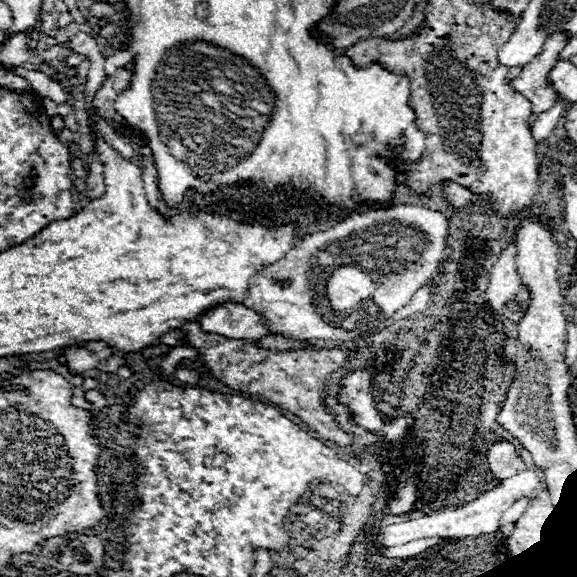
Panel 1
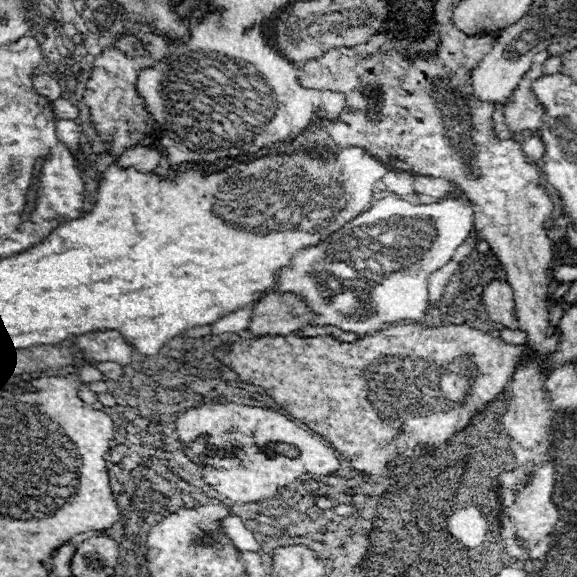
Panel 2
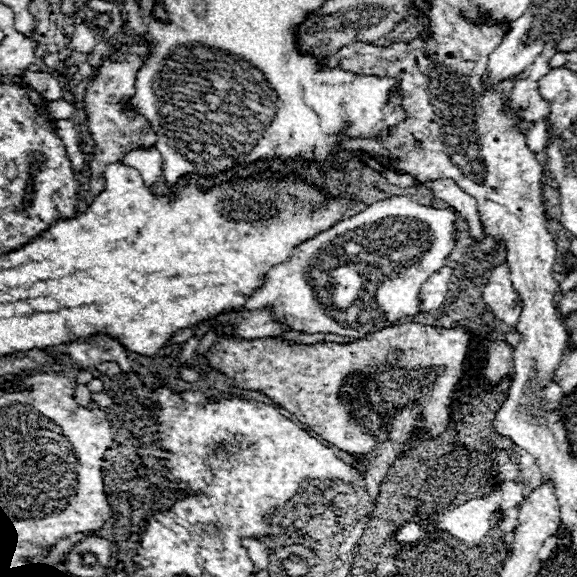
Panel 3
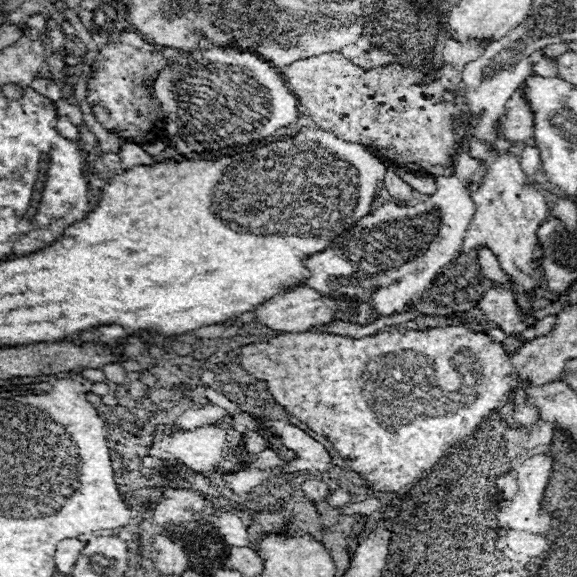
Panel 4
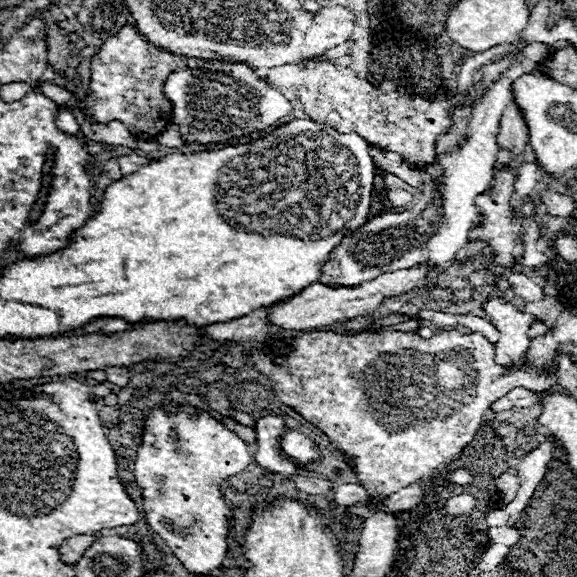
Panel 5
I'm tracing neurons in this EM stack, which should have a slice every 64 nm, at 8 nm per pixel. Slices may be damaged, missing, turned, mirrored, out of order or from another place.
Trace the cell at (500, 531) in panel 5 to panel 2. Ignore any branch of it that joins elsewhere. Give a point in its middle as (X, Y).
(538, 552)

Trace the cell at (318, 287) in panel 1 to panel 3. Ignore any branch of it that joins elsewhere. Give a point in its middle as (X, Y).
(366, 272)

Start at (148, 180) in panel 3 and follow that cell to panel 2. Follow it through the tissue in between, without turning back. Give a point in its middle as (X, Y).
(144, 159)

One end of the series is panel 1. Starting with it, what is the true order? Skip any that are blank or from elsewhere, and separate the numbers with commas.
1, 3, 2, 4, 5

